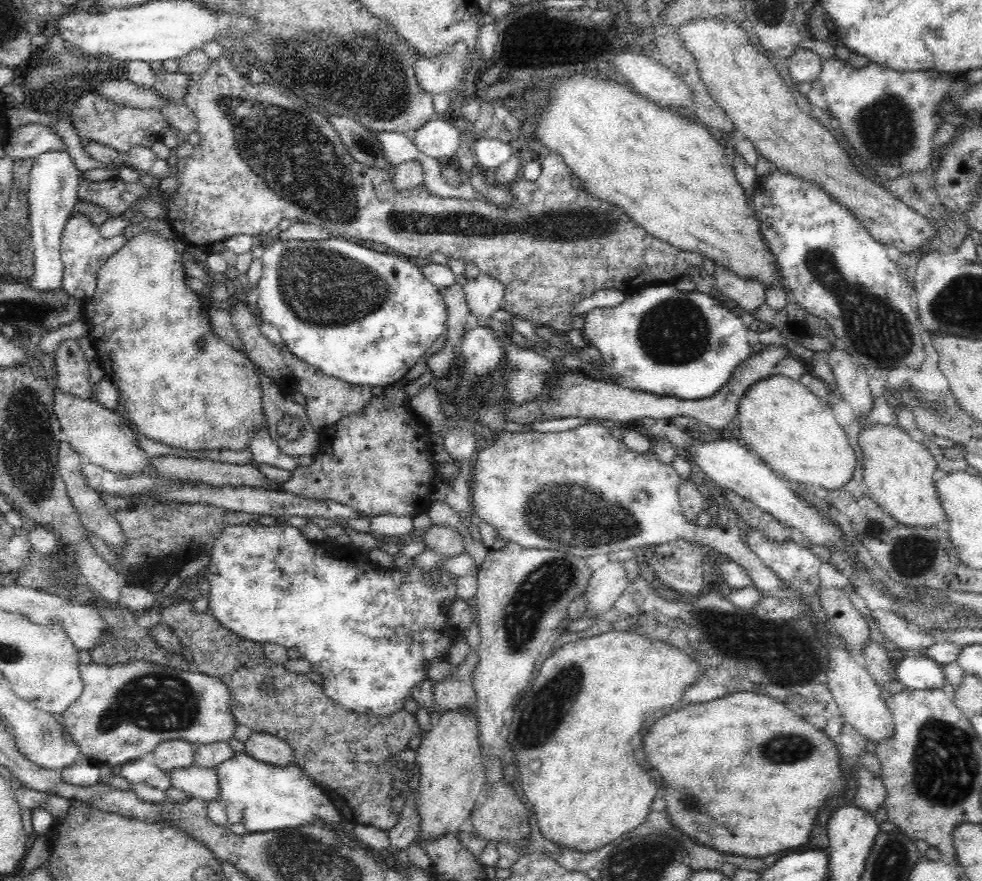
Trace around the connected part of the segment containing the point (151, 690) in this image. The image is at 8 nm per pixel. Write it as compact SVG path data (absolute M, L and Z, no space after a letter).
M132 660L130 664L84 664L79 668L82 694L76 698L59 719L63 728L79 746L84 758L105 763L117 769L124 763L152 753L164 741L184 740L190 743L210 744L234 738L236 719L233 718L228 687L216 677L204 673L190 673L176 668Z

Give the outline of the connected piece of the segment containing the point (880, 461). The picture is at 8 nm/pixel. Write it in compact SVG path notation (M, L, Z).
M872 424L864 426L858 432L858 445L862 451L862 467L864 467L864 482L869 488L869 495L880 507L884 508L901 526L934 526L945 520L944 509L938 500L935 481L932 477L936 469L936 461L926 447L926 442L914 441L910 435L899 426Z

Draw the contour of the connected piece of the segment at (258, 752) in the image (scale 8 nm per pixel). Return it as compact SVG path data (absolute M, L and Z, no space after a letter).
M256 733L245 742L245 751L252 758L274 765L274 767L288 767L297 764L293 750L288 743L268 733Z

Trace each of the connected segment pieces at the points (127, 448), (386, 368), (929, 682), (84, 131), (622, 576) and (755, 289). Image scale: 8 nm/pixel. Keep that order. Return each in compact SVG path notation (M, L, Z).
M58 386L52 388L52 391L56 391L52 406L54 406L54 415L60 423L61 431L68 436L70 446L82 459L116 474L147 471L148 456L138 447L134 431L126 425L124 419L92 398L81 399L72 396Z
M273 238L270 245L265 248L261 261L263 271L257 287L260 317L280 331L287 353L296 355L300 360L315 366L328 376L348 381L350 384L367 387L388 387L394 383L402 382L408 375L413 374L410 368L436 342L436 338L446 331L447 315L446 305L444 305L444 299L442 299L442 291L434 287L422 275L420 267L412 265L410 261L406 262L405 257L392 256L384 252L374 252L370 248L364 248L363 245L344 239L280 241Z
M918 654L904 657L892 670L896 674L896 681L912 690L942 688L946 681L944 671L936 661Z
M95 90L88 93L80 96L69 110L71 124L75 128L82 146L86 146L88 143L100 143L102 146L126 153L137 146L152 148L161 140L163 131L168 127L167 121L159 112L120 106L102 97Z
M608 562L592 574L590 586L586 594L585 614L602 617L614 603L630 588L625 564L622 562Z
M714 264L713 277L717 287L744 310L756 311L765 302L766 287L752 278L741 278L730 268Z

